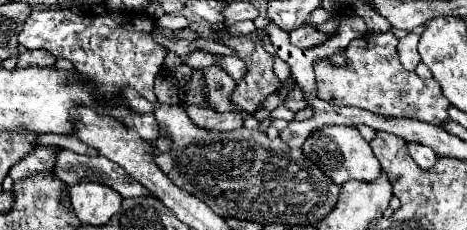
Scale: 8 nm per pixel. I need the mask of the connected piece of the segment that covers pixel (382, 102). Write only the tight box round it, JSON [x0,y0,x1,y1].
[313,33,449,125]

